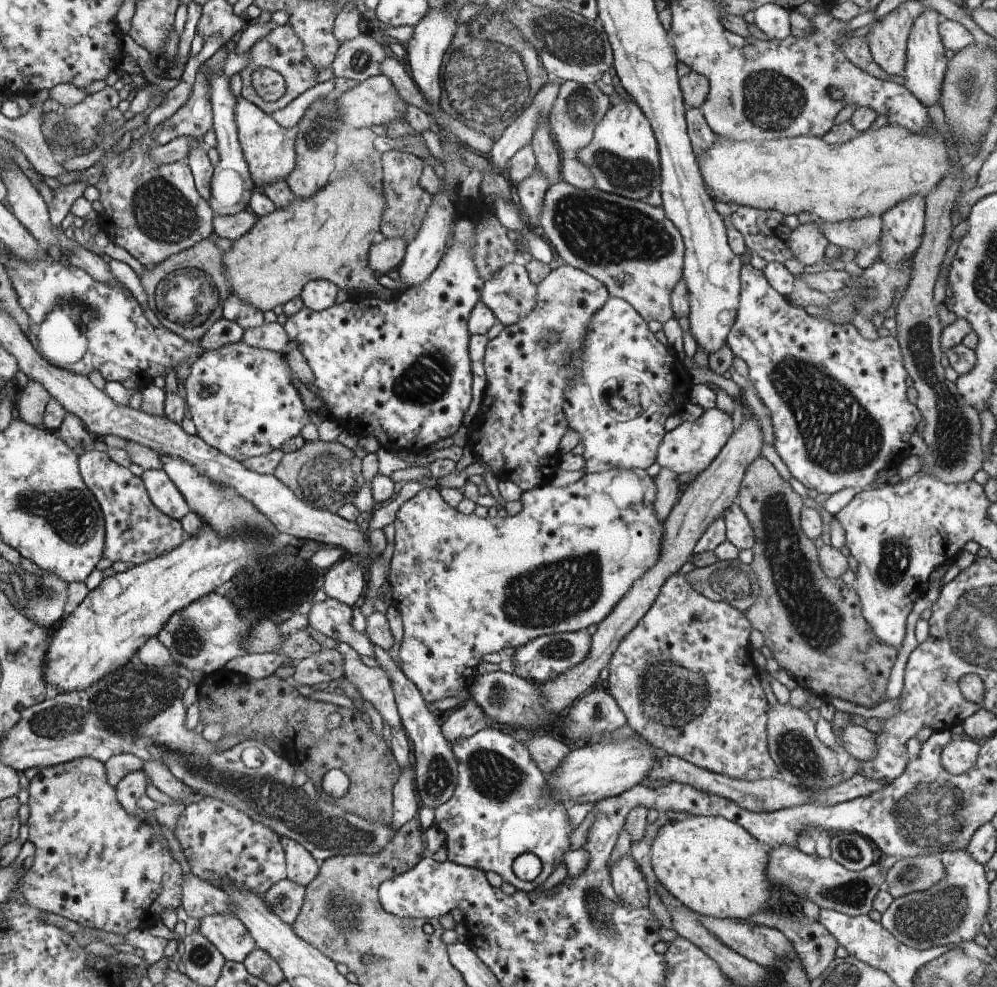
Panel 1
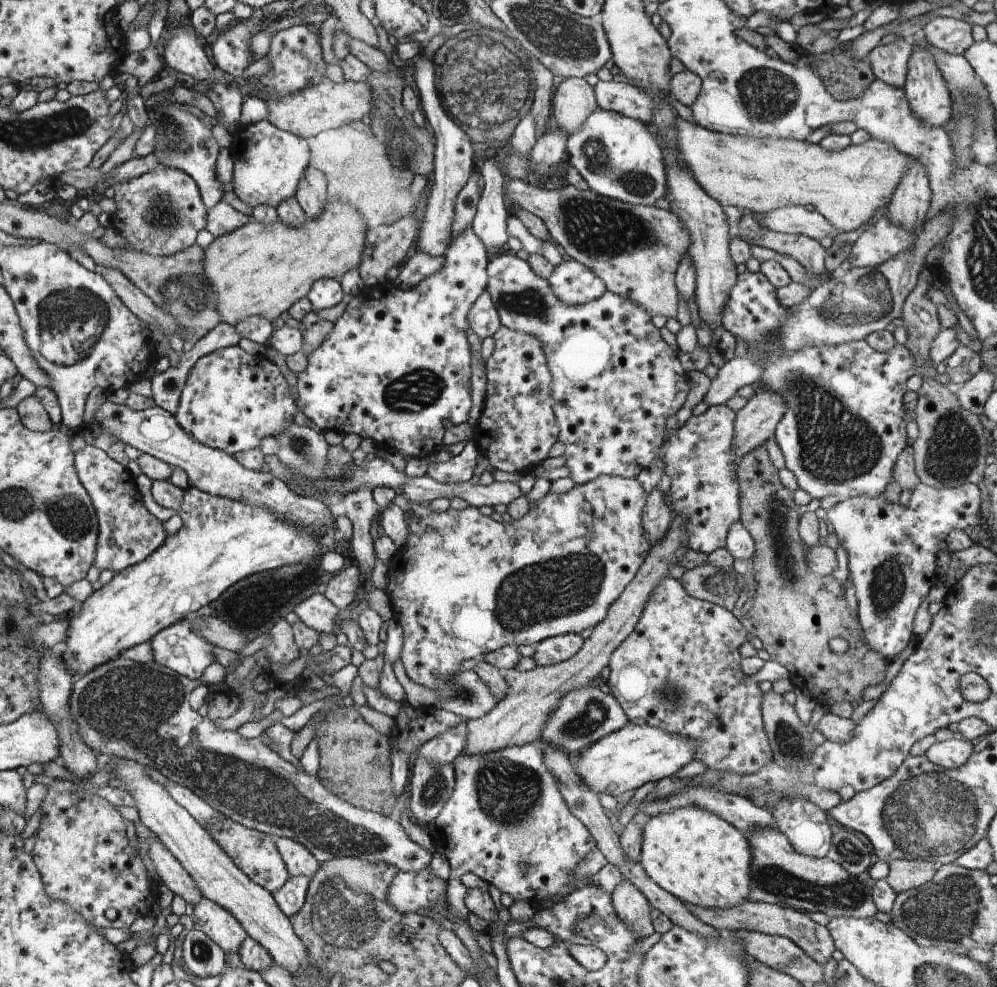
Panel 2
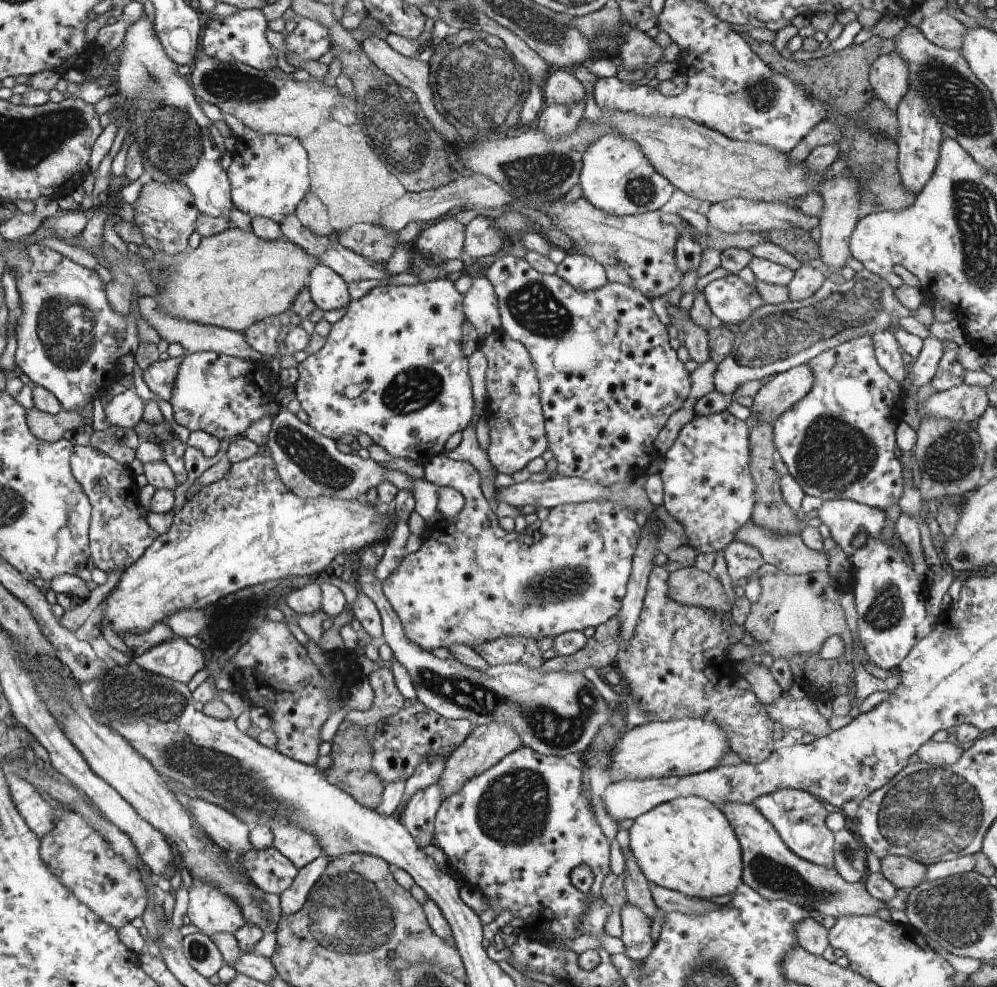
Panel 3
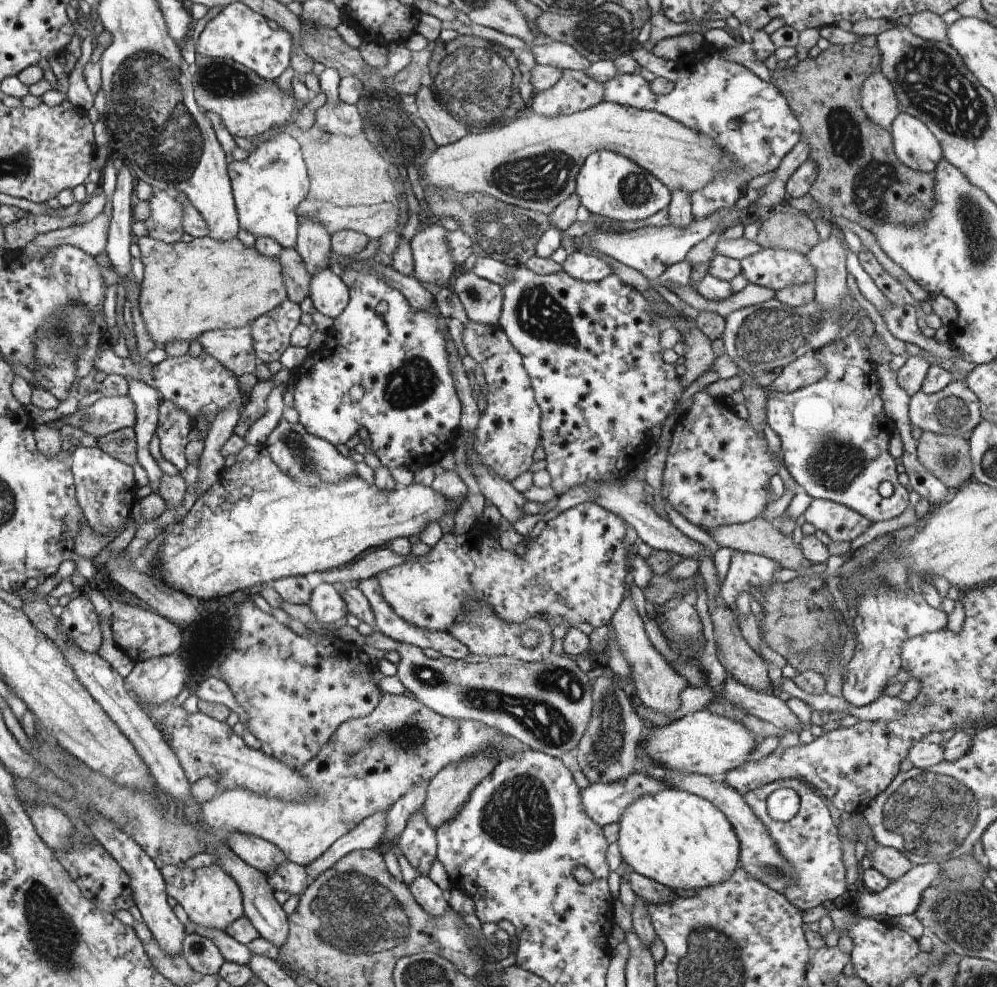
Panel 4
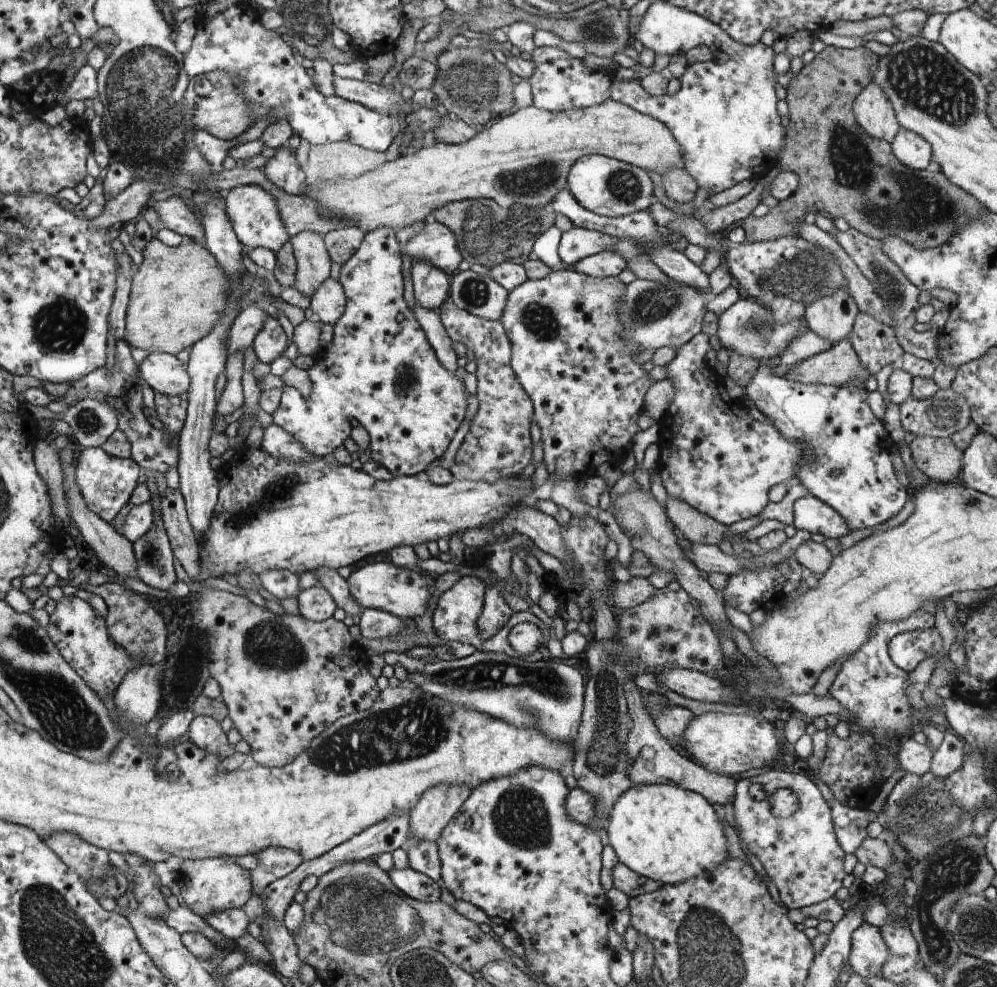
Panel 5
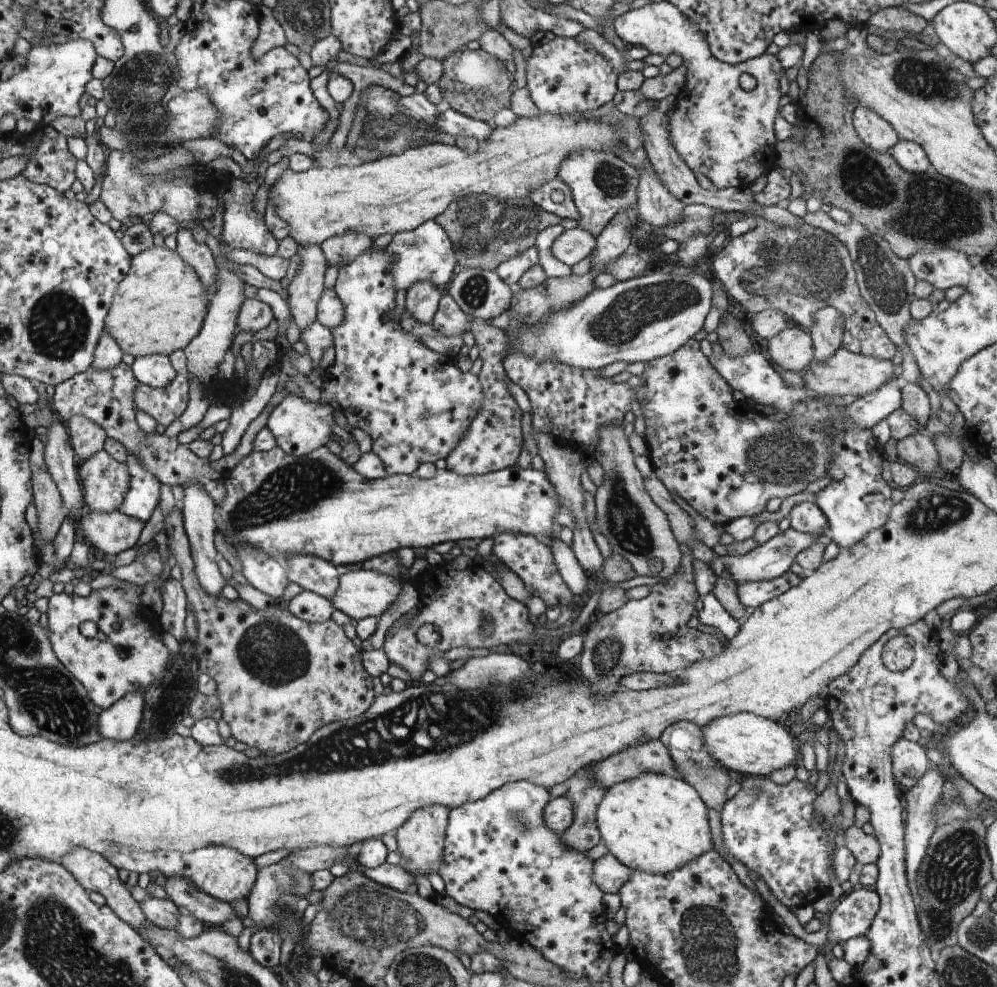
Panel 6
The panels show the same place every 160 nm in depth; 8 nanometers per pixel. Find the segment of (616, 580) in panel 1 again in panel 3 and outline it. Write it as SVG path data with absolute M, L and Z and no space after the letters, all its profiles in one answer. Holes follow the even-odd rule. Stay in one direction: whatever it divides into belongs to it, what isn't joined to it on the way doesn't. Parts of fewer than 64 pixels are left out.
M443 452L434 456L430 462L424 465L424 478L431 484L436 484L438 487L454 488L460 492L465 499L465 506L462 508L460 516L452 518L446 524L445 530L434 532L428 537L423 537L423 543L419 550L411 554L406 554L405 558L400 562L400 565L386 580L382 582L384 597L393 606L394 612L397 613L398 619L404 628L404 633L412 640L419 648L432 653L435 648L448 649L452 644L464 644L464 646L476 646L476 644L484 644L490 640L506 636L524 636L530 639L539 641L548 636L558 637L560 634L569 631L583 631L585 628L597 628L600 624L604 624L618 615L622 600L626 595L626 588L634 558L634 550L638 546L642 530L638 528L636 516L630 508L622 508L620 504L614 502L584 502L576 504L564 504L556 508L550 509L550 514L546 520L536 520L534 524L527 526L524 534L518 532L505 532L500 528L499 519L496 514L489 508L489 504L484 498L481 489L481 478L473 468L472 464L466 461L450 459ZM538 531L541 535L540 540L534 540L534 532Z

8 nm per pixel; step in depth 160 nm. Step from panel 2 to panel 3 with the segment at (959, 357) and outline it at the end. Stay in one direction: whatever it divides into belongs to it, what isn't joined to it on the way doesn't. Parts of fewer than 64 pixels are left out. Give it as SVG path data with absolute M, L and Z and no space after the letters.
M942 340L944 352L938 364L936 375L932 378L931 384L936 392L946 391L950 388L963 384L965 369L958 364L959 344L951 340Z

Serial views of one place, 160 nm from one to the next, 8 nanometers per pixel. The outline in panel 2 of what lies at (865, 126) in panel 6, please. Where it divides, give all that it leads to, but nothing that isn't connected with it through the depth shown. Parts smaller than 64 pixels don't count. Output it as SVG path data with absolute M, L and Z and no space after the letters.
M898 39L888 45L878 45L868 54L875 77L894 88L904 88L913 44L910 39Z

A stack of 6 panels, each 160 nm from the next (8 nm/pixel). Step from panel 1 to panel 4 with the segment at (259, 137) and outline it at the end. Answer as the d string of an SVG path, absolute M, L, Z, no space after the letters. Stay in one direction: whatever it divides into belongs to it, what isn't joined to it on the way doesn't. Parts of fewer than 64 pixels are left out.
M290 131L254 143L252 153L229 166L230 176L233 177L238 225L255 237L275 238L282 248L295 248L299 227L296 209L307 198L310 188L300 144Z

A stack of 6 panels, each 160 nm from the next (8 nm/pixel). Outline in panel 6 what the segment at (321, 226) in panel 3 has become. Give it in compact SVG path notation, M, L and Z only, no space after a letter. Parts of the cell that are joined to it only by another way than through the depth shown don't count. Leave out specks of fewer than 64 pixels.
M301 245L297 266L292 272L287 303L300 330L316 322L317 308L324 290L326 258L321 245Z

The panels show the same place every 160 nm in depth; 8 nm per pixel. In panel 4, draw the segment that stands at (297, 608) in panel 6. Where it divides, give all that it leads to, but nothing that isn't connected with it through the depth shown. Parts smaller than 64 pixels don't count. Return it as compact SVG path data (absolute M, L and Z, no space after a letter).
M322 583L313 590L310 608L324 626L338 624L348 612L348 605L332 583Z

